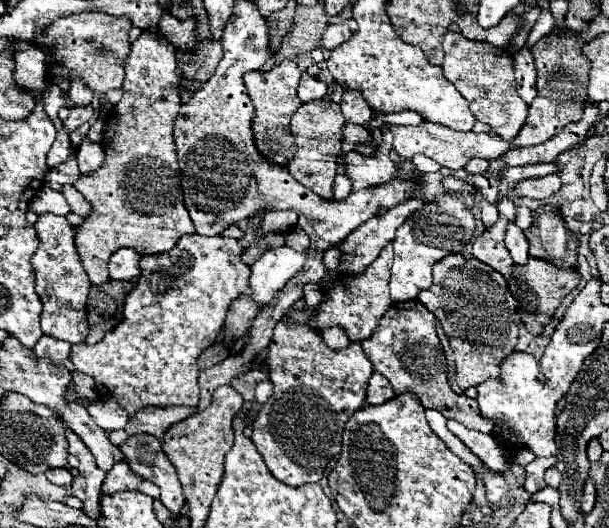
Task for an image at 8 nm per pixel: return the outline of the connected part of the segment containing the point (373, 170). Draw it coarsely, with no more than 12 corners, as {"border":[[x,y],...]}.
{"border":[[393,134],[373,156],[347,152],[343,172],[353,190],[379,186],[395,178],[389,158]]}

